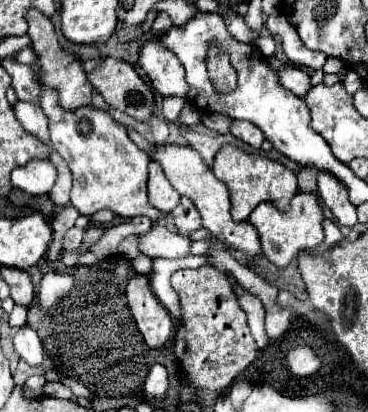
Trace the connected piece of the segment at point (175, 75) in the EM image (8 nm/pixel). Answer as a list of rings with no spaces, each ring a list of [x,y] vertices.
[[[160,37],[146,39],[138,49],[138,63],[150,77],[152,87],[160,95],[180,95],[186,97],[188,85],[184,81],[184,67],[178,57],[164,49]]]

